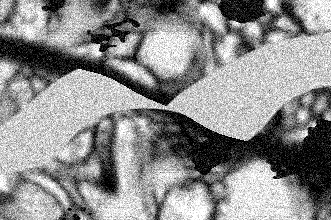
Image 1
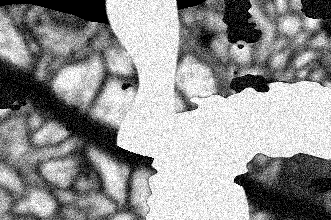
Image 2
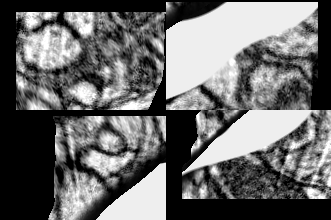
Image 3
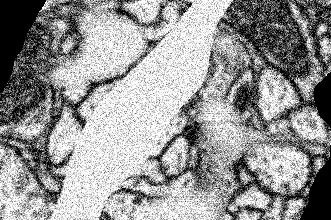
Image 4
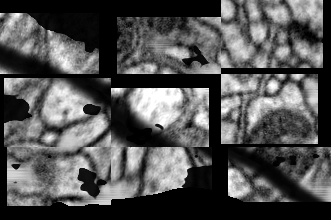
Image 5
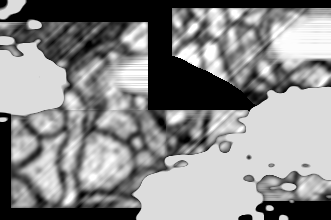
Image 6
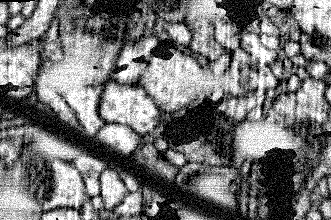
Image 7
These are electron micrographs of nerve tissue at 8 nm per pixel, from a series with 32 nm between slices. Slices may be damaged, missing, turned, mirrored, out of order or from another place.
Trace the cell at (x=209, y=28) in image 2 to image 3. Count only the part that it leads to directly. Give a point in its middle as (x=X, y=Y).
(x=116, y=91)

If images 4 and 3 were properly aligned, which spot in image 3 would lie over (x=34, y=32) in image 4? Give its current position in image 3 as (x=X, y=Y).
(x=140, y=85)

